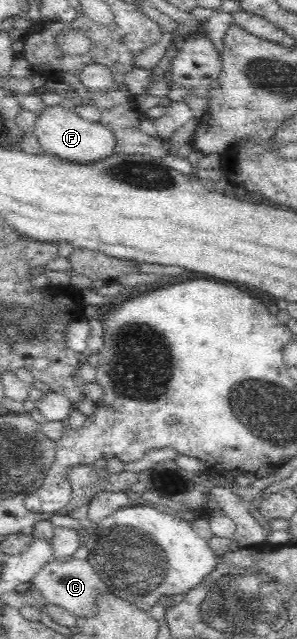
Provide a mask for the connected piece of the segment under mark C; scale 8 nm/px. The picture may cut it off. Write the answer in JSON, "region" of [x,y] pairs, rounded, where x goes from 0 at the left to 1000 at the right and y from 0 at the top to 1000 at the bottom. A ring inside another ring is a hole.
{"region":[[[185,873],[125,894],[108,912],[128,919],[128,923],[165,945],[215,950],[226,956],[246,958],[263,967],[310,967],[327,962],[327,936],[377,928],[370,919],[347,912],[296,873]]]}

